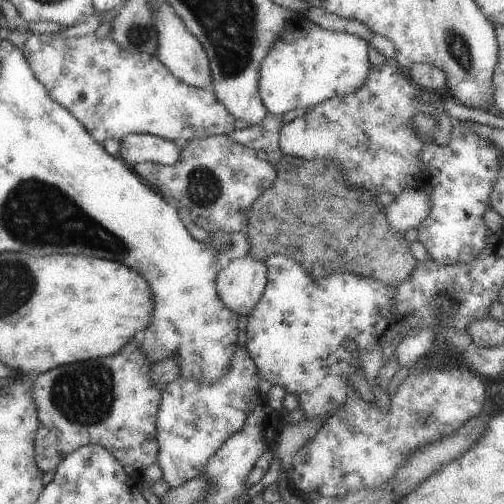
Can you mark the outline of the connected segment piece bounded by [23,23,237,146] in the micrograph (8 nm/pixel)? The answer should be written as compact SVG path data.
M110 24L100 25L100 32L89 33L78 38L62 38L61 34L55 33L30 33L27 36L25 46L23 46L23 53L27 58L28 64L34 73L34 76L44 85L48 96L63 106L77 121L80 121L88 134L96 141L102 142L112 139L115 141L121 140L126 135L132 133L158 135L159 137L177 142L180 146L192 139L204 138L212 135L229 135L234 128L234 121L237 119L233 114L230 114L226 107L218 100L213 88L210 87L192 87L185 82L178 80L159 60L157 55L149 55L148 53L131 53L122 50L117 45L115 40L109 38Z

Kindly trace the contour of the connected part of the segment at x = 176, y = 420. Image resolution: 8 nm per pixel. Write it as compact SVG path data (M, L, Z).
M247 348L235 350L229 371L215 383L200 383L178 375L161 390L156 413L157 463L170 489L202 476L212 455L246 422L248 413L266 396L258 388L260 378Z

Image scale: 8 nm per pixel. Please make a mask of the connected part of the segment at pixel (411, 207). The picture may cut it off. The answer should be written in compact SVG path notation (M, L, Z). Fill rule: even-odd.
M407 188L385 207L388 224L403 234L417 228L430 213L431 196L422 188Z

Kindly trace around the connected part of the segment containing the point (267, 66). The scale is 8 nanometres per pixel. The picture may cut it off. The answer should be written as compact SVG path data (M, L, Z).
M300 14L299 16L292 16L292 18L290 18L290 20L287 22L287 25L283 28L283 32L280 33L280 36L275 40L275 44L271 46L268 54L263 58L260 65L258 90L260 98L262 99L262 104L264 104L264 108L266 108L268 113L272 113L276 116L282 116L285 112L288 112L288 110L296 108L310 108L320 104L321 102L327 101L332 97L354 93L355 90L358 90L361 86L364 86L364 83L367 81L368 75L370 74L372 65L368 59L369 49L370 44L359 36L354 36L350 33L331 31L330 29L326 30L317 24L314 24L312 21L309 21L303 14Z

